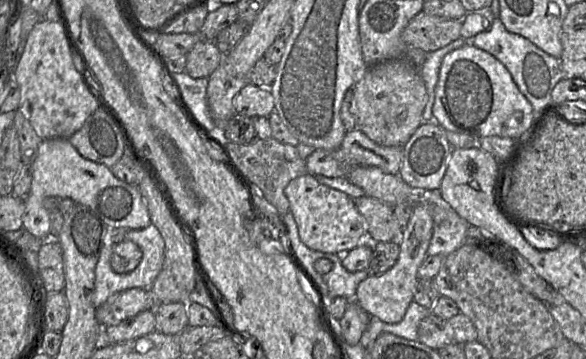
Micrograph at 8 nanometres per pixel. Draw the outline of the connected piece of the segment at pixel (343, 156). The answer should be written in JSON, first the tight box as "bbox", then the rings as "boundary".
{"bbox":[306,130,403,177],"boundary":[[[361,130],[347,131],[341,146],[335,150],[317,149],[306,159],[307,173],[325,177],[346,177],[349,171],[359,166],[377,167],[389,174],[399,173],[403,159],[403,147],[381,146],[367,137]]]}

